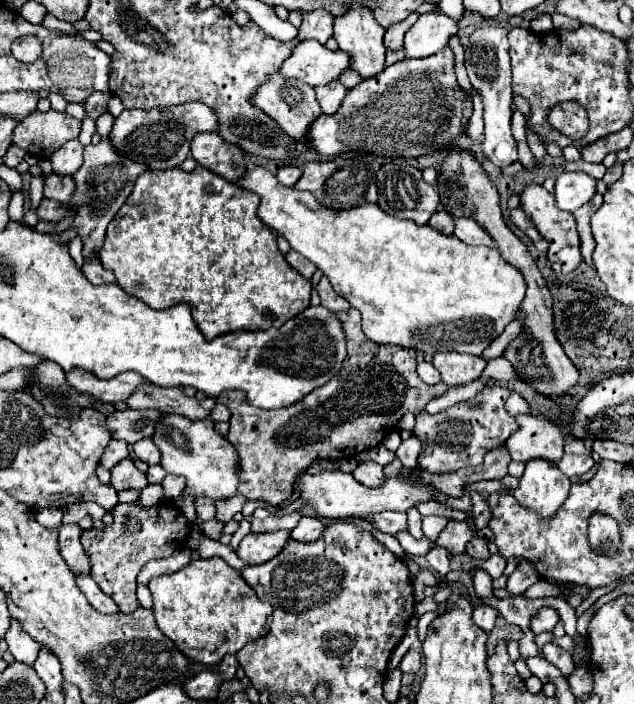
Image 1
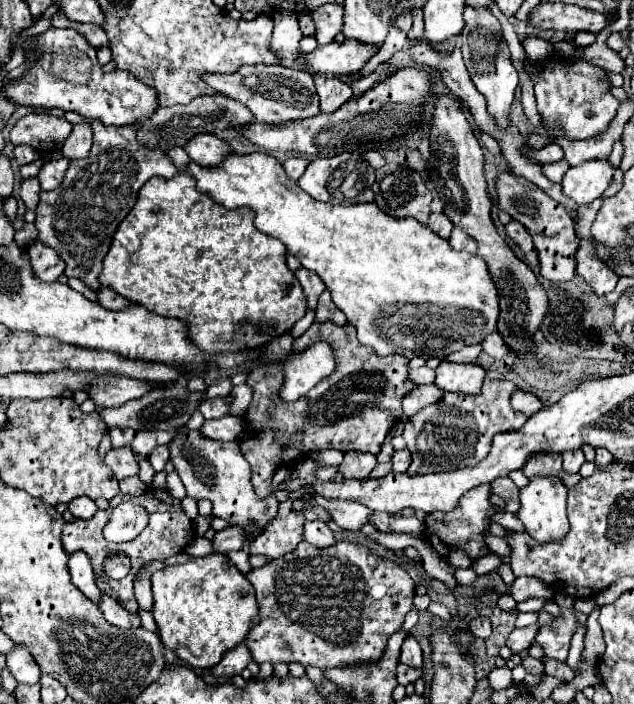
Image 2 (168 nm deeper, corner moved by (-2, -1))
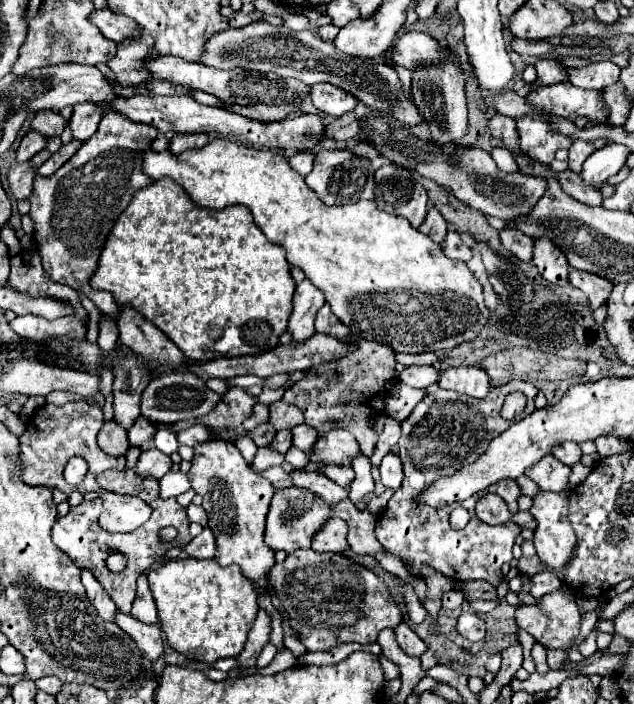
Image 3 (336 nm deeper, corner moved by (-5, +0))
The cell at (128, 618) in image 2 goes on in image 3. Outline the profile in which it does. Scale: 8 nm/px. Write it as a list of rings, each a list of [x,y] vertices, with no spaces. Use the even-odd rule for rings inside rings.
[[[124,613],[116,615],[116,625],[126,635],[132,637],[136,647],[142,651],[142,657],[148,659],[150,663],[154,663],[158,657],[164,655],[164,643],[162,643],[162,635],[160,635],[158,625],[144,625],[144,623],[140,623],[134,617],[124,615]]]

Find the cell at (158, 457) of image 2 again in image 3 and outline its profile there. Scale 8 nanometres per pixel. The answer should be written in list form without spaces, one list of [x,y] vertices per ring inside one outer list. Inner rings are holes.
[[[160,429],[160,433],[154,435],[154,445],[156,445],[156,449],[160,449],[166,455],[172,455],[174,451],[178,451],[176,435],[170,429]]]

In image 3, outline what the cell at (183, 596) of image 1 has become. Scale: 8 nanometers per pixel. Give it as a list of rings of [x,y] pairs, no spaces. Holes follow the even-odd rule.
[[[174,559],[158,569],[148,571],[146,577],[158,607],[160,629],[174,651],[208,665],[224,657],[240,655],[246,643],[246,633],[258,613],[258,593],[254,591],[254,585],[240,573],[240,569],[236,569],[236,565],[220,567],[214,559]]]

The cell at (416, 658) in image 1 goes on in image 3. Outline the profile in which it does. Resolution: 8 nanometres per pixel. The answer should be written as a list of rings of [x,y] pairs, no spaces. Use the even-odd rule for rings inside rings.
[[[406,623],[396,625],[396,627],[394,627],[394,633],[396,633],[398,645],[402,647],[402,651],[404,651],[406,655],[420,657],[420,655],[426,651],[426,643],[424,643]]]

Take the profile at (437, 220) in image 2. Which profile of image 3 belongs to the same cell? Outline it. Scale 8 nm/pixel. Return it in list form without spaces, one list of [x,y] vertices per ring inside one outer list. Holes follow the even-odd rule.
[[[432,207],[432,209],[428,211],[428,215],[426,215],[426,219],[424,219],[424,225],[420,225],[418,231],[424,233],[424,235],[428,235],[434,243],[442,243],[444,237],[446,237],[448,227],[446,227],[444,217]]]

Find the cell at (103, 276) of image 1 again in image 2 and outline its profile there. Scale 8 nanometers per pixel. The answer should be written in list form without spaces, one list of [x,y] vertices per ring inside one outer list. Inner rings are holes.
[[[101,286],[99,290],[95,290],[95,294],[97,294],[97,298],[99,298],[99,304],[105,306],[105,308],[109,308],[109,310],[121,310],[121,308],[125,308],[125,306],[129,304],[127,298],[119,296],[119,294],[113,292],[109,286]]]

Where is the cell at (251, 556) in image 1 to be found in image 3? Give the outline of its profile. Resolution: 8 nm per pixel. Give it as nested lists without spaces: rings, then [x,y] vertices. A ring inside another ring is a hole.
[[[286,487],[274,493],[268,519],[266,519],[266,535],[264,541],[274,549],[274,551],[286,551],[294,553],[296,549],[308,549],[312,543],[312,537],[324,527],[324,523],[330,519],[332,505],[322,501],[316,493],[310,489],[300,489],[300,487]]]

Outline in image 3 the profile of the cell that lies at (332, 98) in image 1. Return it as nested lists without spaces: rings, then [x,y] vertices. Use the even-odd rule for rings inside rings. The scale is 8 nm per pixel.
[[[330,83],[312,85],[310,99],[320,113],[326,113],[332,117],[340,117],[348,111],[354,111],[354,107],[356,107],[356,97],[352,97],[350,93],[338,89]]]

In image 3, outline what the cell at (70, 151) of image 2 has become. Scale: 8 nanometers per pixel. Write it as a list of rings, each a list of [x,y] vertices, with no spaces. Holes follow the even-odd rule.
[[[92,103],[74,105],[74,113],[70,117],[72,135],[80,141],[88,141],[96,133],[102,115],[104,115],[104,109],[100,105],[92,105]]]

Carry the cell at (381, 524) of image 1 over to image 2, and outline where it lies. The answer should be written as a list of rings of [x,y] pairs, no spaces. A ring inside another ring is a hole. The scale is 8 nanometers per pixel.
[[[315,494],[313,500],[319,506],[323,506],[331,514],[331,520],[343,530],[359,532],[365,524],[369,524],[369,518],[373,514],[369,512],[367,506],[361,506],[359,502],[329,502],[327,498],[321,498],[319,494]]]

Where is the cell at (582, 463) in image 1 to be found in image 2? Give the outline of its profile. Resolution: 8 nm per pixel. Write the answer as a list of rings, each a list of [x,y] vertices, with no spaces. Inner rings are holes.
[[[567,450],[563,454],[563,470],[569,474],[577,474],[579,468],[585,464],[585,456],[581,450]]]

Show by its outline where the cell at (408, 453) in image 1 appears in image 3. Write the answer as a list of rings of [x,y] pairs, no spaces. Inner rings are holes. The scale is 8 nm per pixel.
[[[386,455],[382,459],[382,465],[380,465],[380,481],[386,489],[392,489],[396,491],[400,485],[402,485],[402,465],[400,465],[400,457],[398,455]]]

